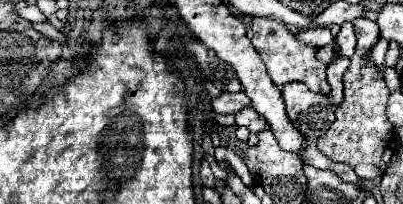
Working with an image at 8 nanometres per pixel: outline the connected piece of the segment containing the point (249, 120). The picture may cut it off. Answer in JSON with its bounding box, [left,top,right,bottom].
[236,109,268,133]

